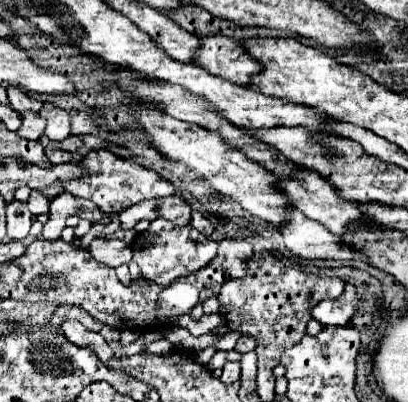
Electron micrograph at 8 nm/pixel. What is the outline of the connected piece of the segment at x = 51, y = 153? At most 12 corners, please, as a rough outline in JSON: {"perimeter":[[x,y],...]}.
{"perimeter":[[46,148],[52,164],[64,164],[72,160],[70,152]]}

